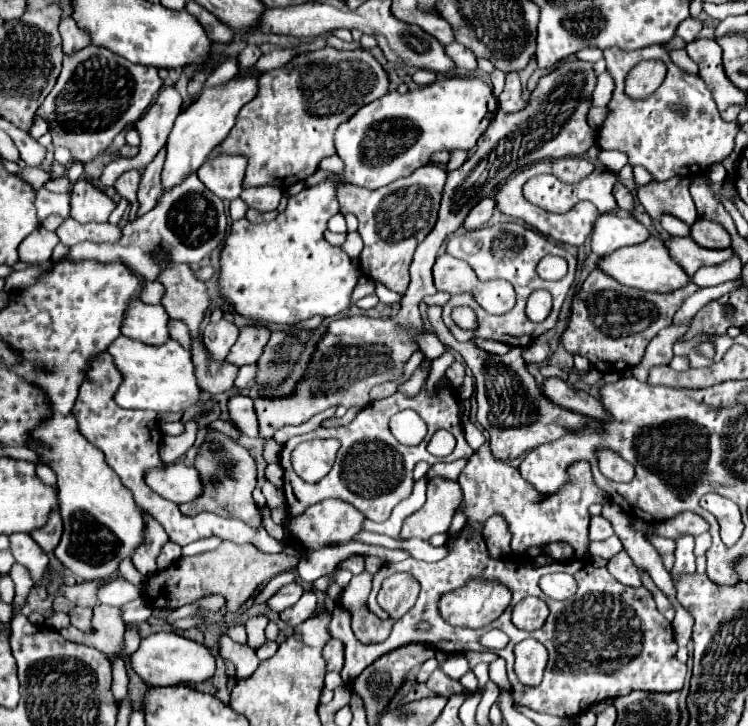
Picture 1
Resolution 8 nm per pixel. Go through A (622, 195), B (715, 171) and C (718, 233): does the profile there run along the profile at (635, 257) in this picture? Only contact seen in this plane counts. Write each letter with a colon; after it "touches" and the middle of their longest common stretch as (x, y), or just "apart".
A: apart
B: apart
C: apart

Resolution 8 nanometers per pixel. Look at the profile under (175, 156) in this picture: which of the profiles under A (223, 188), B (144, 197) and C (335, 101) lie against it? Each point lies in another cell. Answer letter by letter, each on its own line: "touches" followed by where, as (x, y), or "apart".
A: touches (202, 165)
B: touches (161, 170)
C: touches (237, 115)

